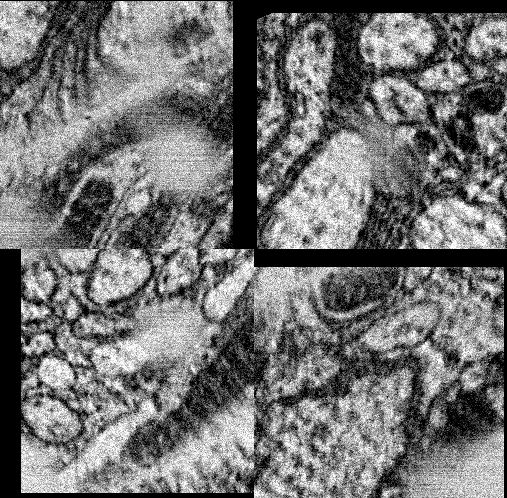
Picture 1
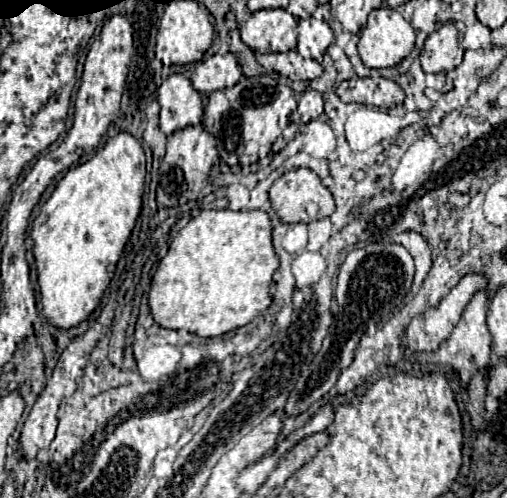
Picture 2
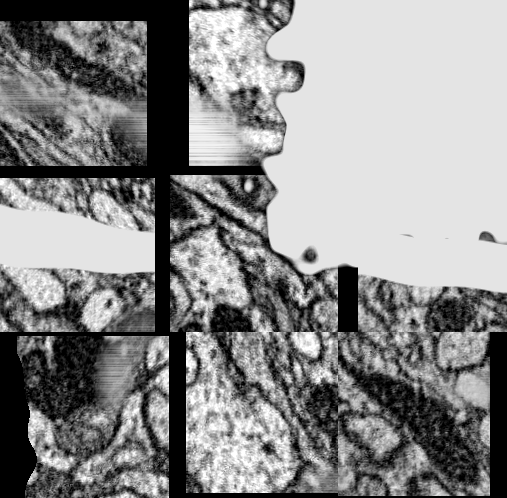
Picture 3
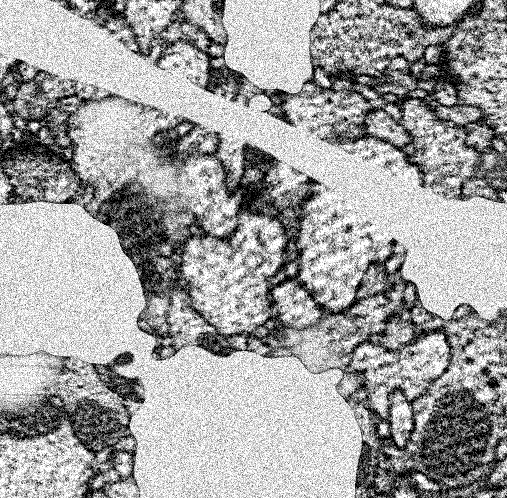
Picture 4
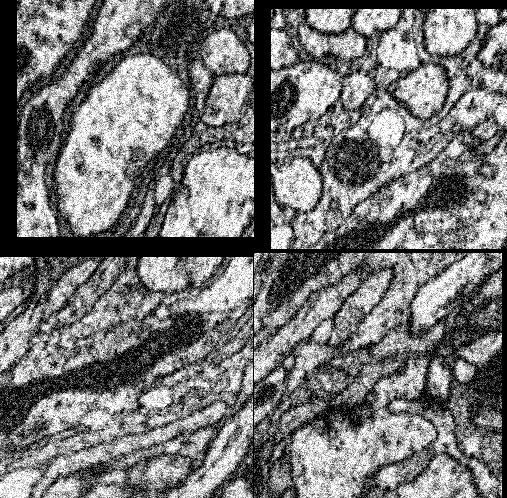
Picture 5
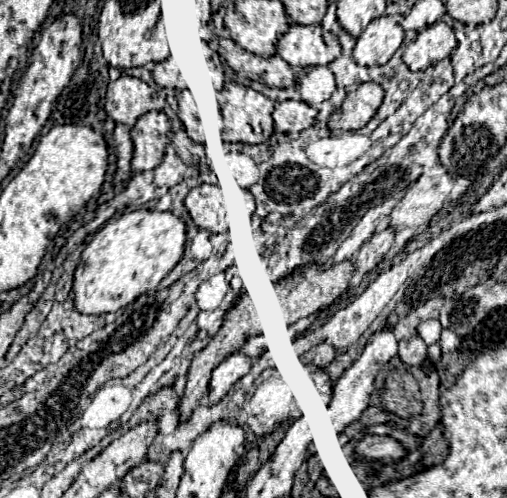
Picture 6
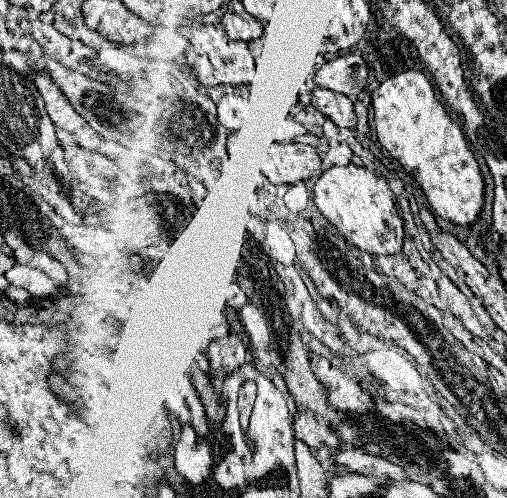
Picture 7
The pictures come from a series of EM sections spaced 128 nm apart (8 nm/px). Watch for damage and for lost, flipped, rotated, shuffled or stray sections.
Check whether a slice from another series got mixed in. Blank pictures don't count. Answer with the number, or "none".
4

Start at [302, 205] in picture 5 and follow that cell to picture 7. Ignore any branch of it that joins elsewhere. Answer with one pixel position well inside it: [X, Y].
[287, 163]

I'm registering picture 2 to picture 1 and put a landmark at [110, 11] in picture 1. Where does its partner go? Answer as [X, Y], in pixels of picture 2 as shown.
[161, 273]

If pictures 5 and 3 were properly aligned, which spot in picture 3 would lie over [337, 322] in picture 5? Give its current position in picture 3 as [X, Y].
[382, 481]

